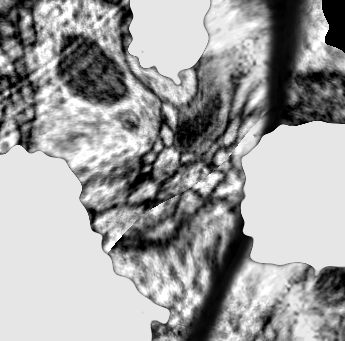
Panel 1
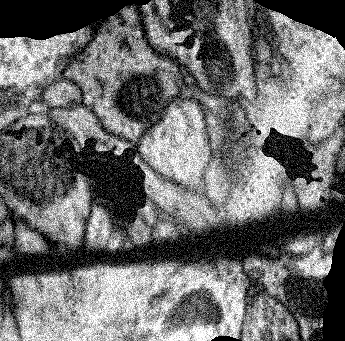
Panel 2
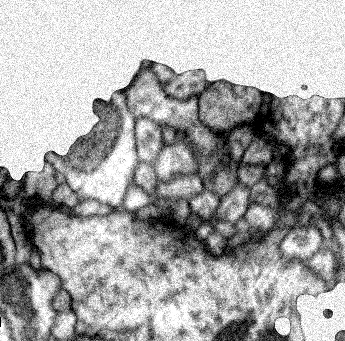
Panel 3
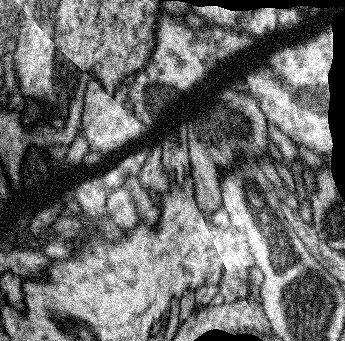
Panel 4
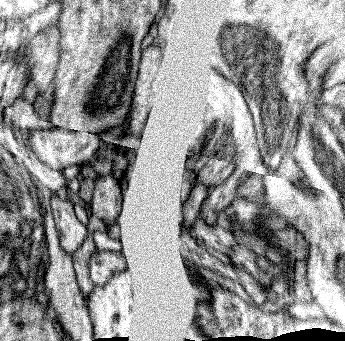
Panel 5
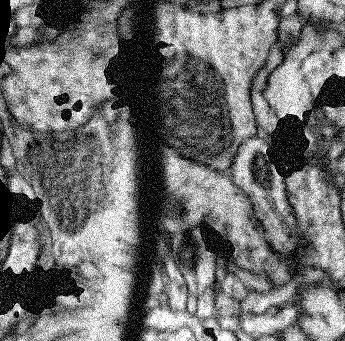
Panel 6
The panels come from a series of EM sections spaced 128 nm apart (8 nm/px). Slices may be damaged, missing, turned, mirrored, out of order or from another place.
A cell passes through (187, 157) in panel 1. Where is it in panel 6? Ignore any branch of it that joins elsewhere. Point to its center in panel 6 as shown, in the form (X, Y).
(203, 306)

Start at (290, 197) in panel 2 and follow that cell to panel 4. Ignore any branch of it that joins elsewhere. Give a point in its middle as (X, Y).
(10, 137)

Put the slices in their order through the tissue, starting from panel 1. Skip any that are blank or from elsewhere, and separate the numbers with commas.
1, 3, 2, 4, 5, 6

